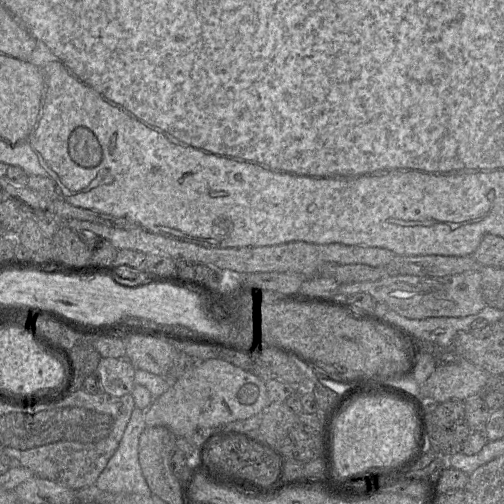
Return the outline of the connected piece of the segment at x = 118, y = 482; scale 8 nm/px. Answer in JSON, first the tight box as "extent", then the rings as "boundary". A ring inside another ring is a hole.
{"extent":[96,409,152,495],"boundary":[[[133,409],[118,448],[96,480],[99,489],[111,494],[152,495],[138,459],[139,437],[147,427],[144,412]]]}

